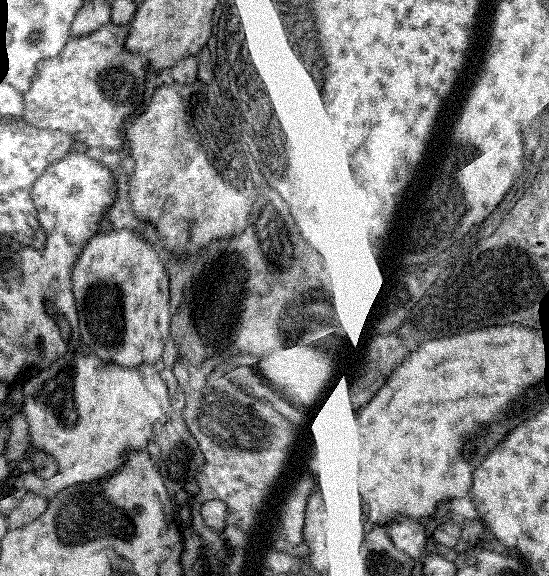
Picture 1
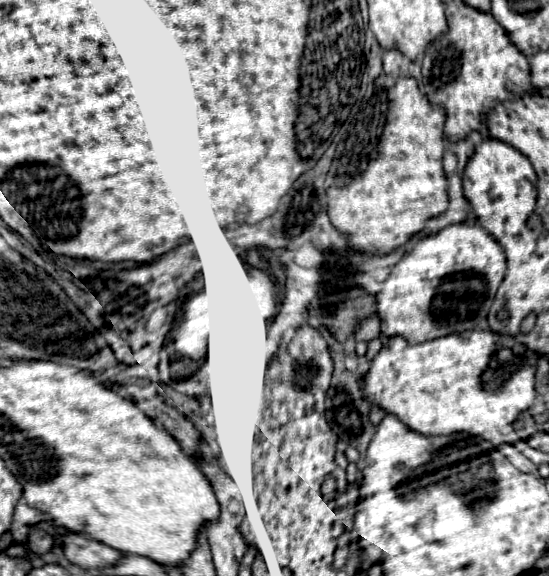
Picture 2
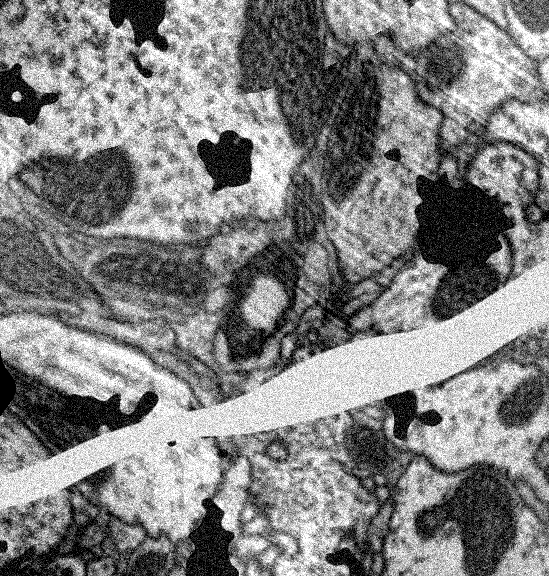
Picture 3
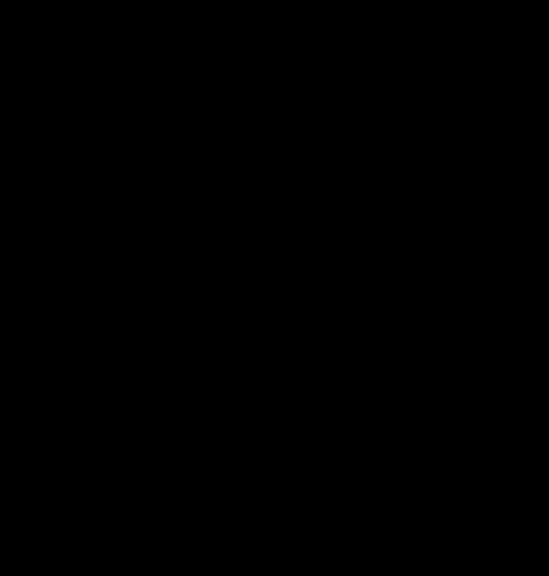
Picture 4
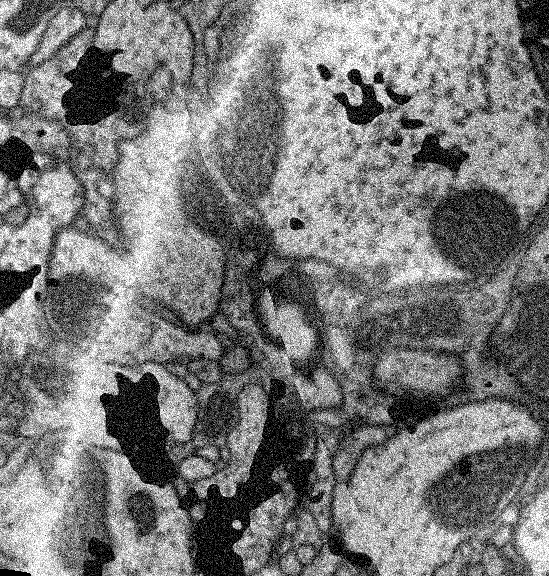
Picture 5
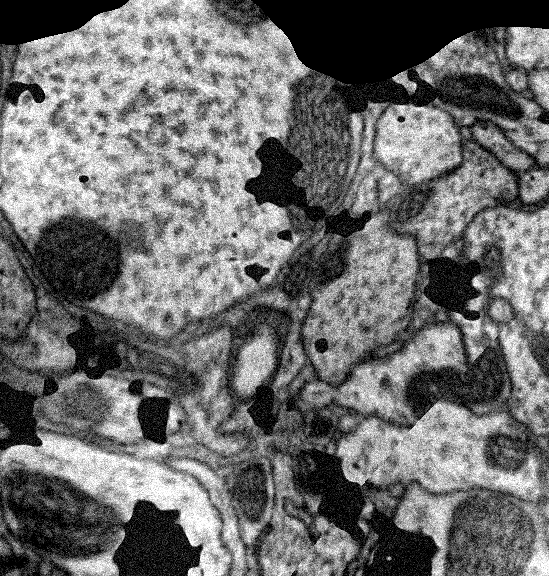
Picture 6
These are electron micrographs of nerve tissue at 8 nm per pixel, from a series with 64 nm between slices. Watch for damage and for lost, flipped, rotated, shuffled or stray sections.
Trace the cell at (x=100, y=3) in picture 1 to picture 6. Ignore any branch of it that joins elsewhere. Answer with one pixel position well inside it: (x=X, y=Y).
(x=486, y=135)

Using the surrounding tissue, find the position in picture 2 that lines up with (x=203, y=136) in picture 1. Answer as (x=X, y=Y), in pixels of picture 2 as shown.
(x=378, y=128)

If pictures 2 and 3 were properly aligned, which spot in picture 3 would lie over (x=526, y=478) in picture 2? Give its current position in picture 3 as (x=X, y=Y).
(x=533, y=519)

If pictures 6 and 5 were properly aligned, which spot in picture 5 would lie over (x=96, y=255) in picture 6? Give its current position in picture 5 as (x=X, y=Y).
(x=458, y=223)

